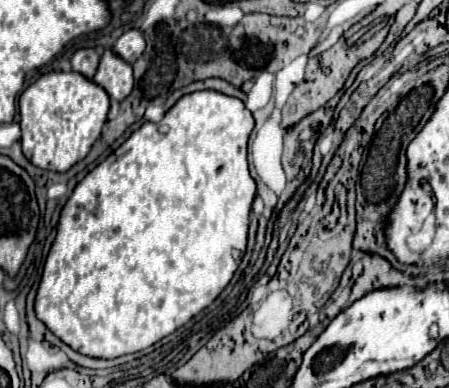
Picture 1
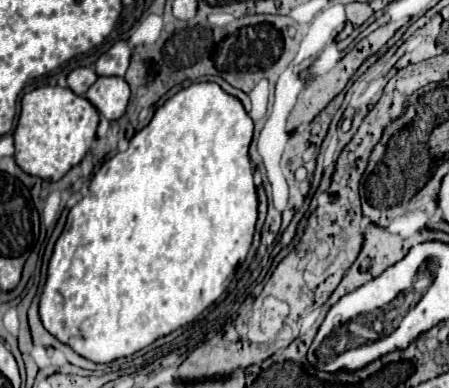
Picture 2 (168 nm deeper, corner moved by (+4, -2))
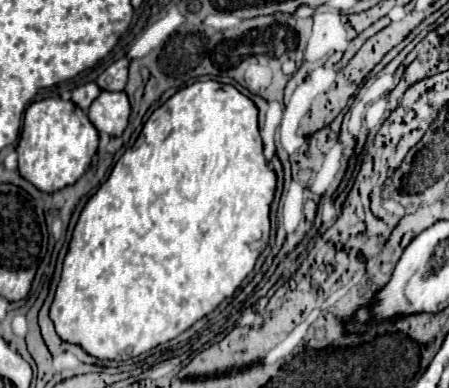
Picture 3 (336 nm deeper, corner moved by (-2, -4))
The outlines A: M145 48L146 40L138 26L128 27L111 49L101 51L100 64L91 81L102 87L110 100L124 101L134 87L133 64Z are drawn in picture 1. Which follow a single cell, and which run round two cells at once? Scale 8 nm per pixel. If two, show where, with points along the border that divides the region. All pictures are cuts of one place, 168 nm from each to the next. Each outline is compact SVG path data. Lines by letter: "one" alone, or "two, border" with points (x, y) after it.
A: two, border (111, 49), (121, 58), (132, 65)

